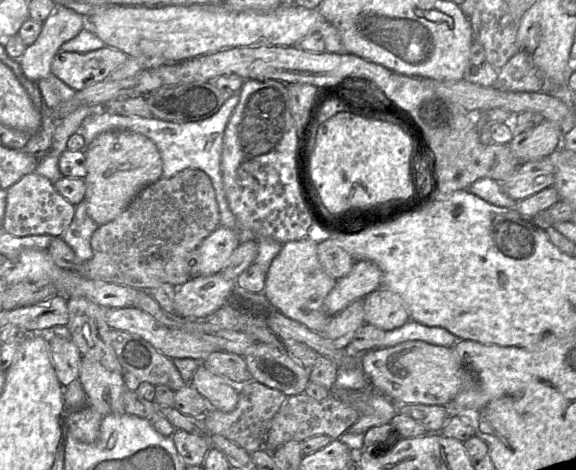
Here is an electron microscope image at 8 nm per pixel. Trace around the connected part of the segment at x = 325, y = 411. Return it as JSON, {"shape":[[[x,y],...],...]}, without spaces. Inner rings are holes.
{"shape":[[[305,392],[295,396],[288,396],[271,422],[264,449],[273,453],[286,442],[303,442],[318,435],[326,435],[333,440],[339,440],[360,417],[358,411],[336,399],[330,393],[323,400],[316,400]]]}

